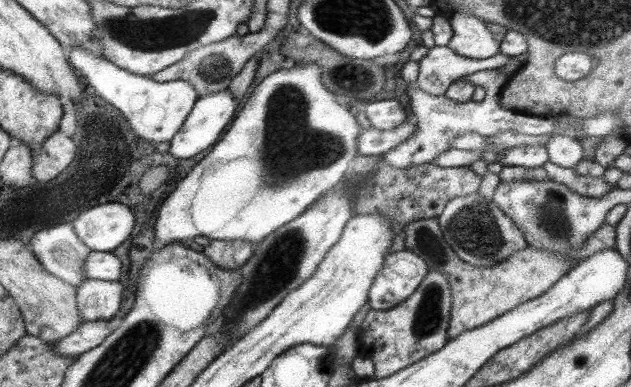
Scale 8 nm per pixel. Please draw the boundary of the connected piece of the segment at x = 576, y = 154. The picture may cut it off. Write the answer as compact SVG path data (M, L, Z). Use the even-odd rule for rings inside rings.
M560 133L550 137L542 151L548 156L549 163L567 169L574 168L582 160L580 142Z

